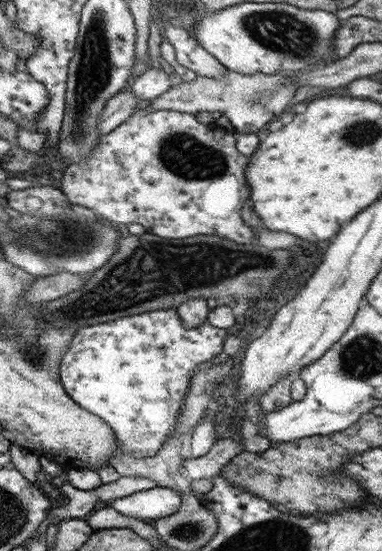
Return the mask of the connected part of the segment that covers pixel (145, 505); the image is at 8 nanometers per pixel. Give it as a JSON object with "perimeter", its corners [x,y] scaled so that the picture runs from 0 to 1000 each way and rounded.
{"perimeter":[[[408,882],[301,906],[291,911],[291,918],[335,938],[403,946],[461,931],[479,906],[482,898],[445,884]]]}

